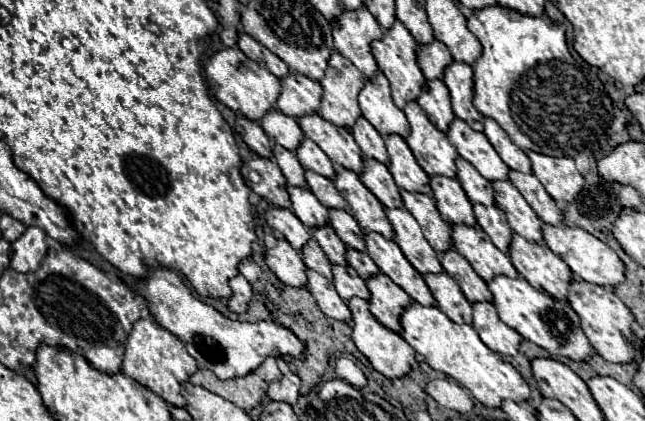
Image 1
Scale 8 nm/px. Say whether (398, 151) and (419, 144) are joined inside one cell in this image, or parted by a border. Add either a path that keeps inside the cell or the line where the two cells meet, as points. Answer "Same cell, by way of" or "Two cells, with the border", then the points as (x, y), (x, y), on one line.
Two cells, with the border (405, 138), (409, 149), (414, 153), (415, 159), (430, 178)

